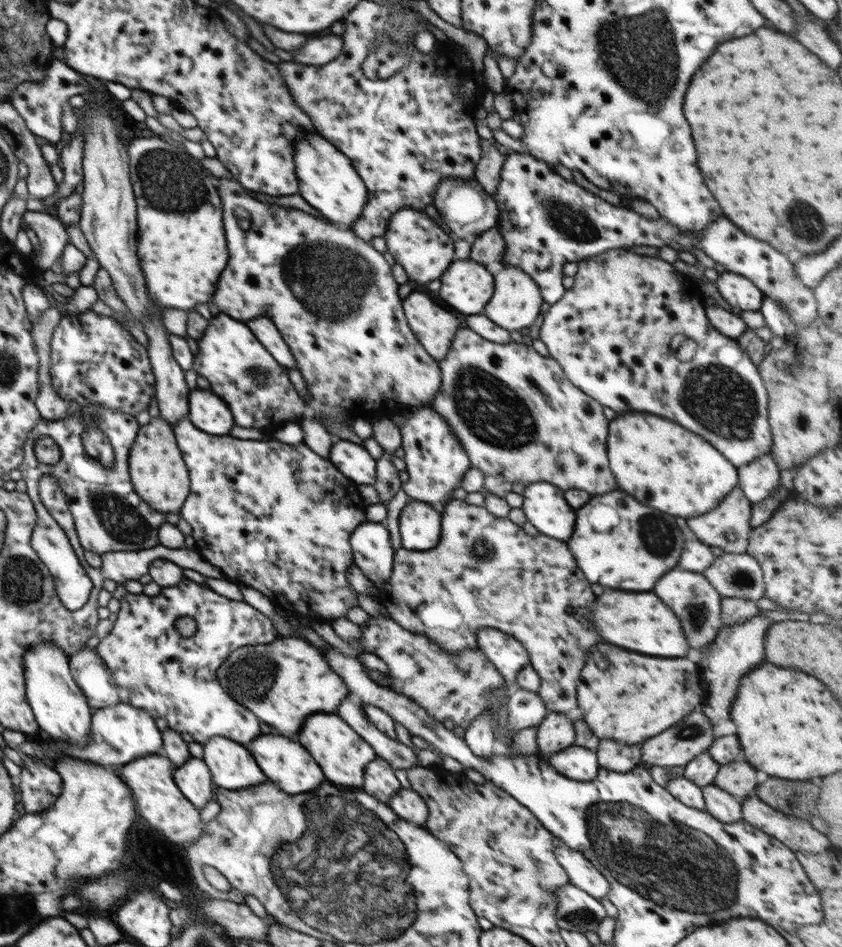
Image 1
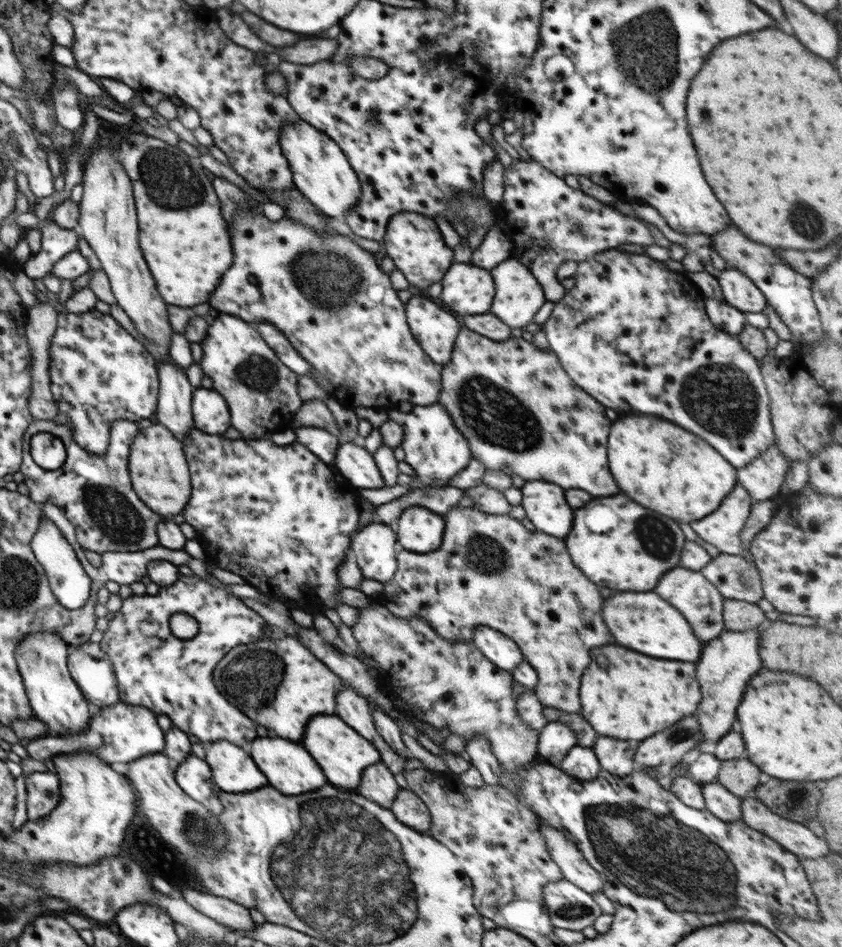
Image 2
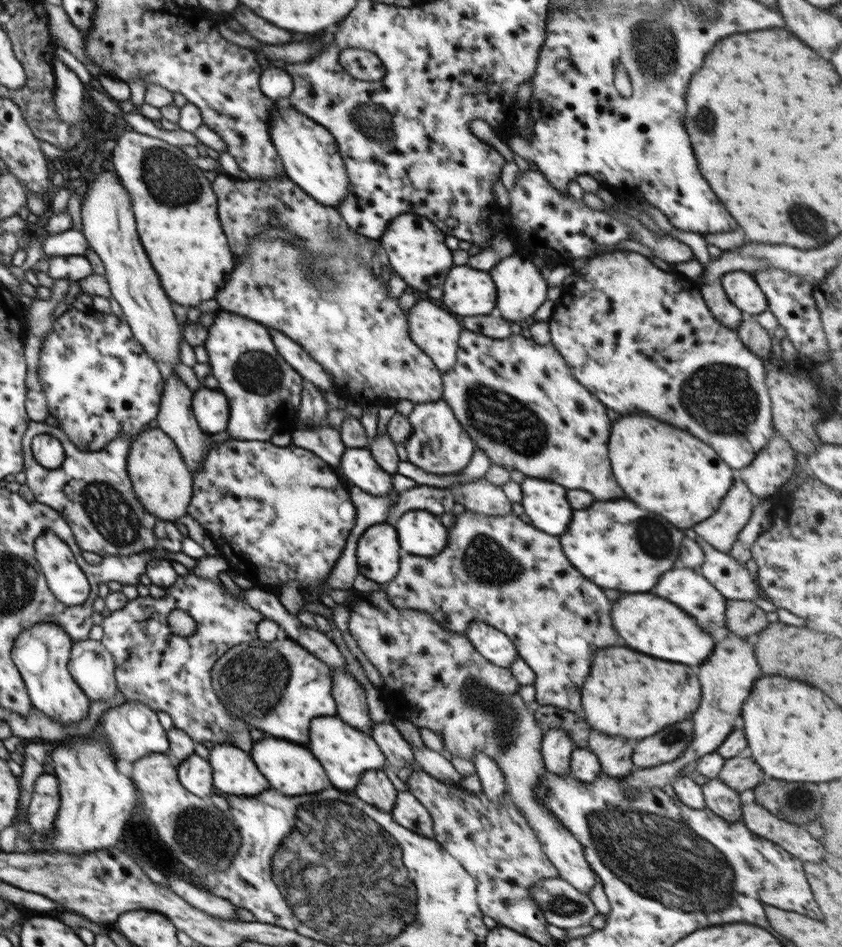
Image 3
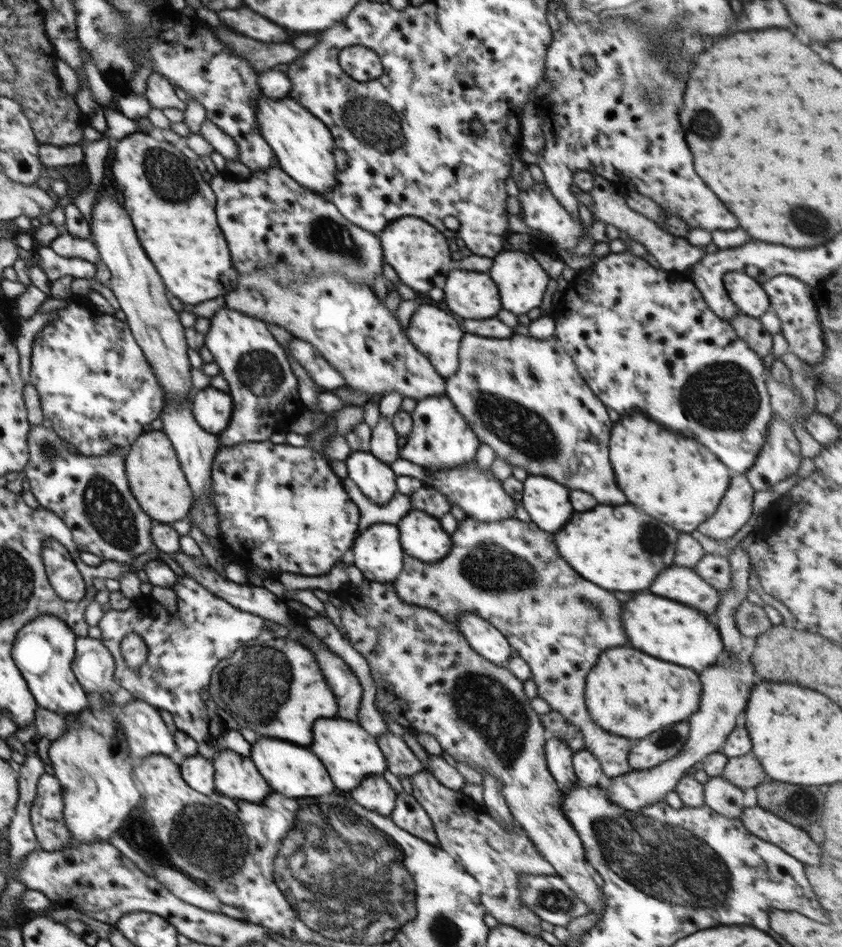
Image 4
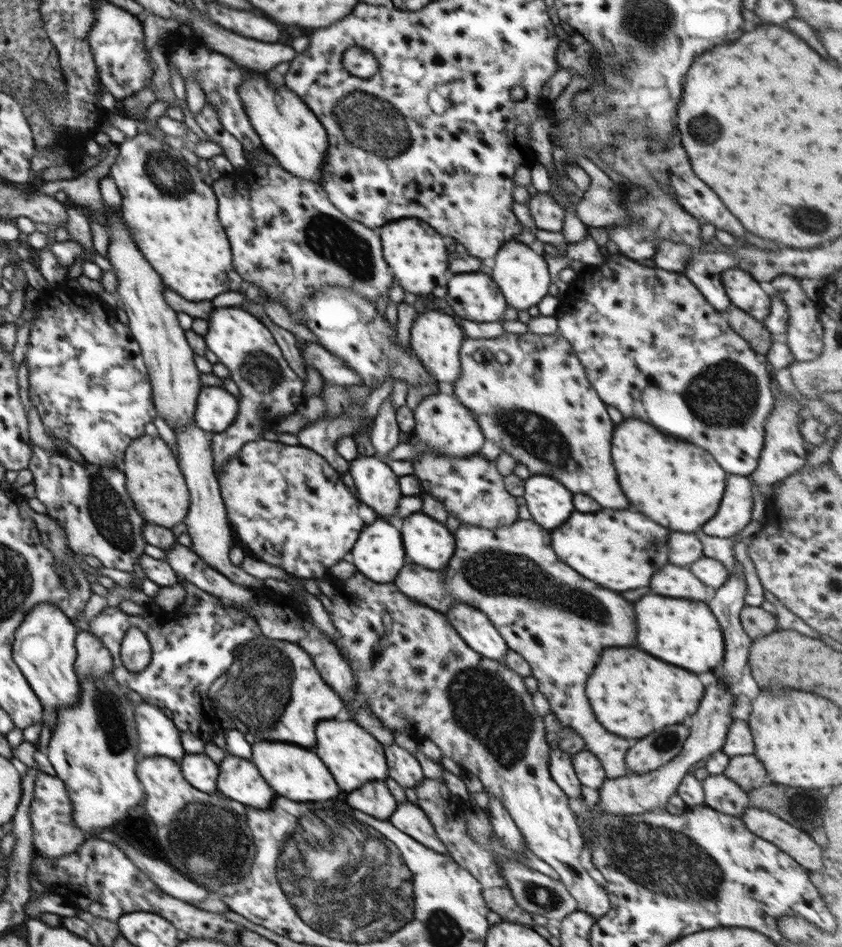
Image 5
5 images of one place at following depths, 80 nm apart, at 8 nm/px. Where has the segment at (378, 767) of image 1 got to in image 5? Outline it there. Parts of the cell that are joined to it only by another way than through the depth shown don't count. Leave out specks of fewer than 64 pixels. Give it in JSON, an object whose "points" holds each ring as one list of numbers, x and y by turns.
{"points":[[371,780,346,796,346,802,358,811,358,815,369,814,378,820,389,821,397,807,384,780]]}

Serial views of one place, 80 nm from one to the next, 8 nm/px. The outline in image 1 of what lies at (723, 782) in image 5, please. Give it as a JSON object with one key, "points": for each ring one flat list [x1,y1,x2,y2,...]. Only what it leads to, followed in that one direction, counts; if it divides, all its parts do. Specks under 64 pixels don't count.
{"points":[[715,784,703,787,705,810,722,824,743,821,741,801]]}

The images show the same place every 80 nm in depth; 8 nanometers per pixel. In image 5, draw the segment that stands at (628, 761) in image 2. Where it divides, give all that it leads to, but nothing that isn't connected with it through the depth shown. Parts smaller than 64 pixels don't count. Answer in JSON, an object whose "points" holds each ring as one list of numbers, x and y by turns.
{"points":[[518,519,514,524,492,530,473,524,461,524,454,536,454,554,442,570,425,569,408,560,393,583,407,597,444,614,458,601,481,610,506,641,508,648,528,661,531,674,538,682,537,690,548,699,551,712,564,726,572,728,584,739,585,749,600,759,607,778,616,779,630,774,625,756,627,750,636,744,636,740,626,740,606,732,596,720,585,690,588,677,604,648,628,646,636,640,636,614,632,604,618,592,600,588,564,564,550,546,548,530,544,530,532,519]]}

